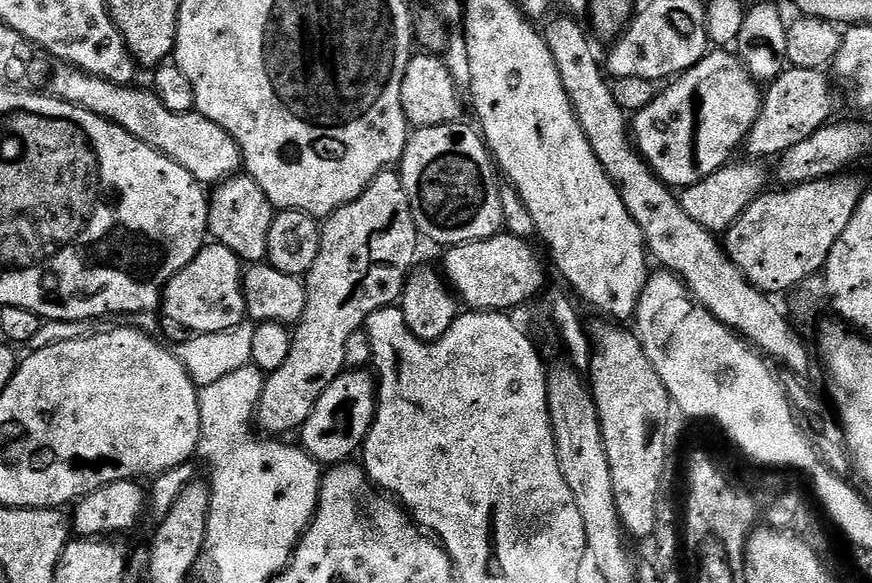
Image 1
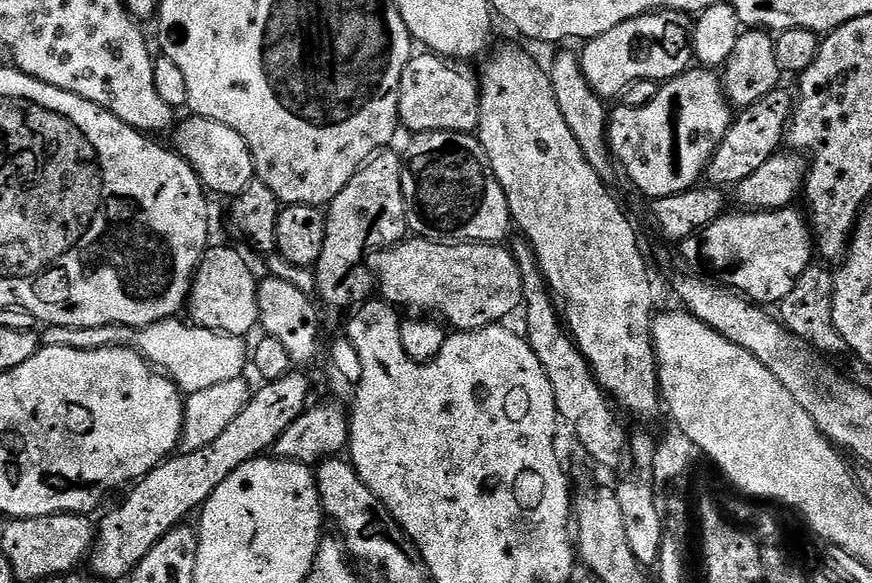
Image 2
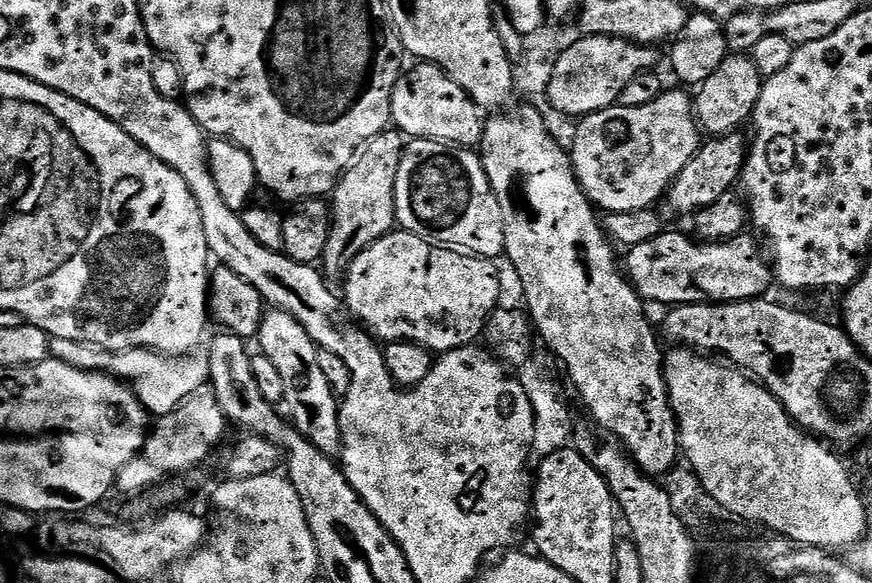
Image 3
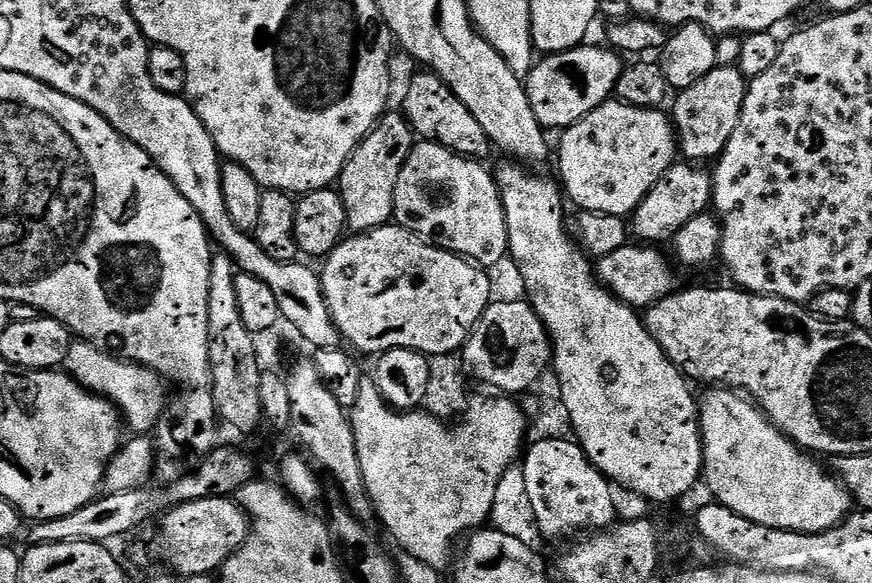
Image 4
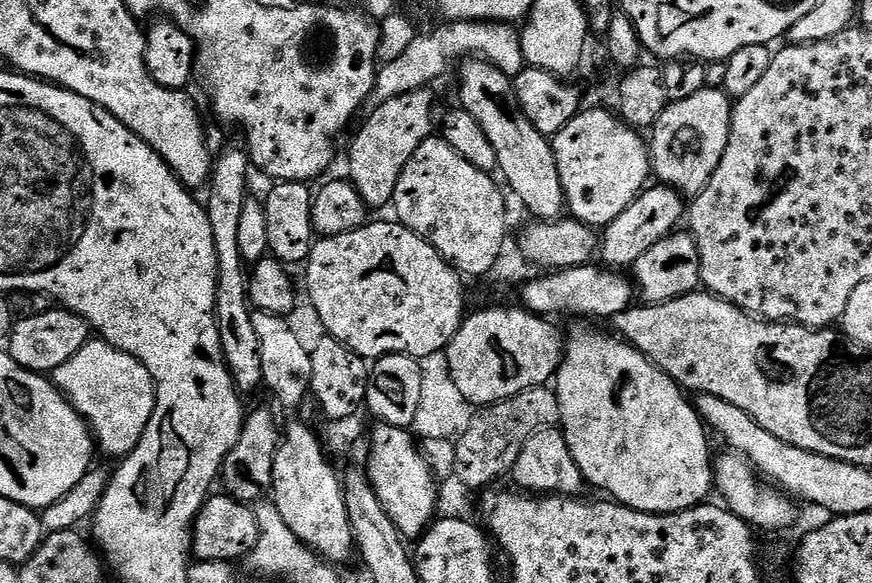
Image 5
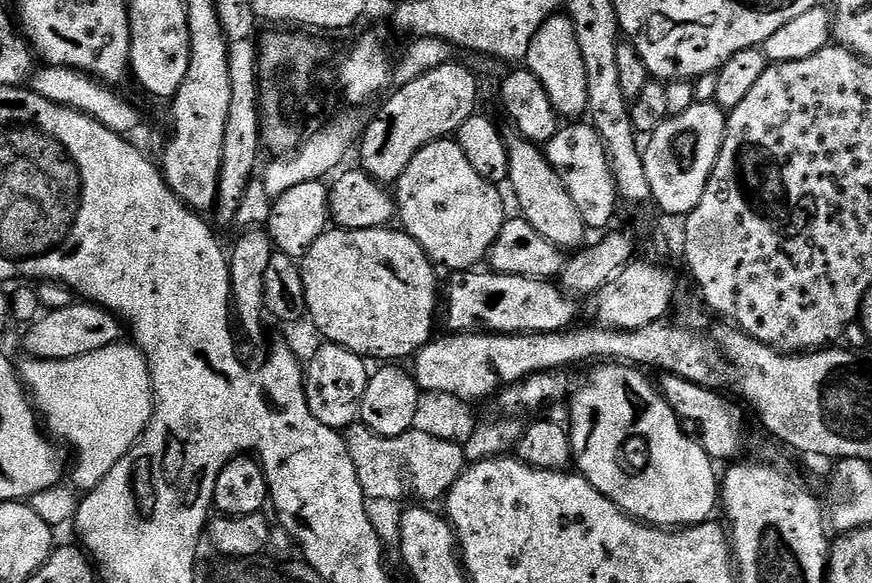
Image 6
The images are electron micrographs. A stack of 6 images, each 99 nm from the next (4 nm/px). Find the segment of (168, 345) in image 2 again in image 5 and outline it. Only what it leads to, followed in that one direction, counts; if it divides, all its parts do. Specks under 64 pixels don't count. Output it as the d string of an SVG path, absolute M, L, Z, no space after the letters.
M99 338L87 344L62 366L50 373L50 379L72 407L88 421L95 443L108 456L123 458L138 446L156 405L156 387L152 375L140 360L110 346Z

